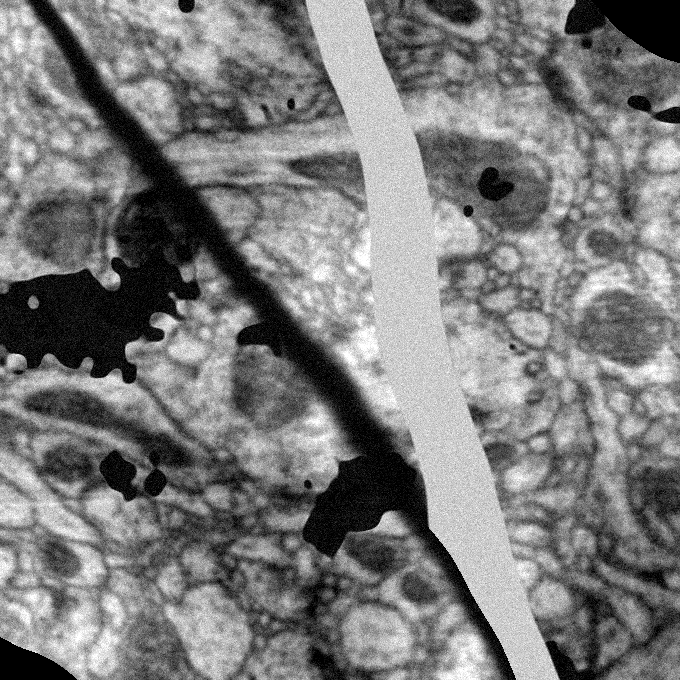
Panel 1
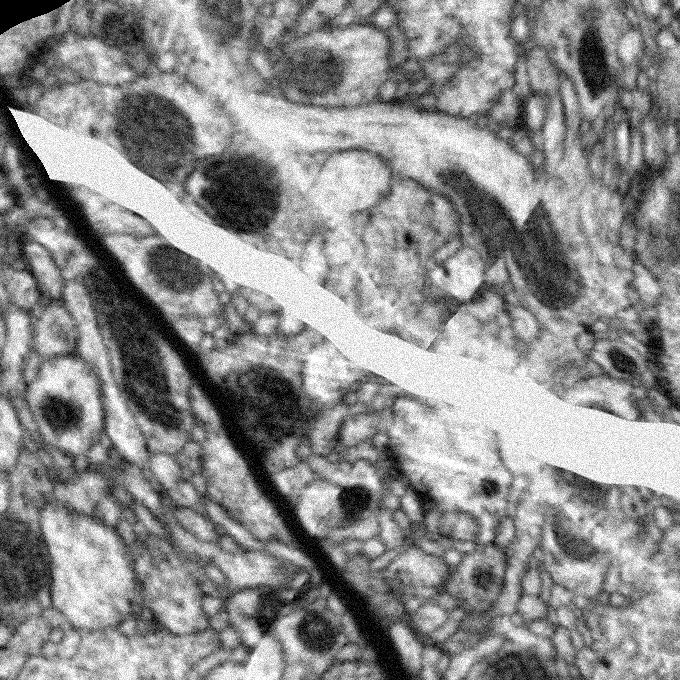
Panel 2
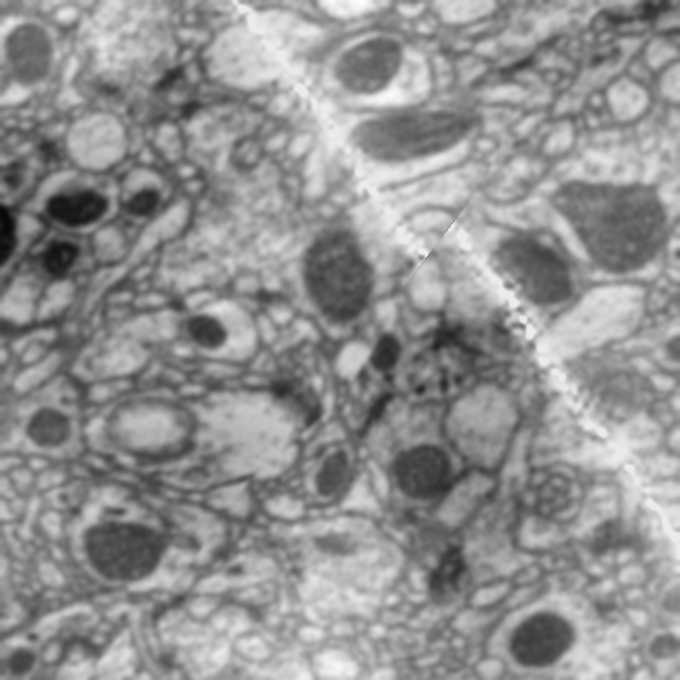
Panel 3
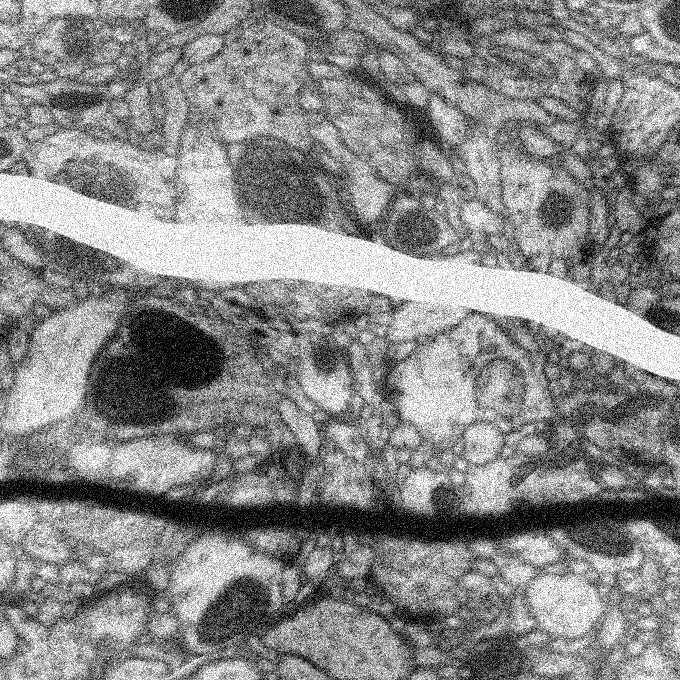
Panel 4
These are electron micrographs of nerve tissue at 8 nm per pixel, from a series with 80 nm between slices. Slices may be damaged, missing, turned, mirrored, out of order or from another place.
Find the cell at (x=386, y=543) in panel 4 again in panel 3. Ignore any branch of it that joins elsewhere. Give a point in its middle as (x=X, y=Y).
(x=238, y=219)

